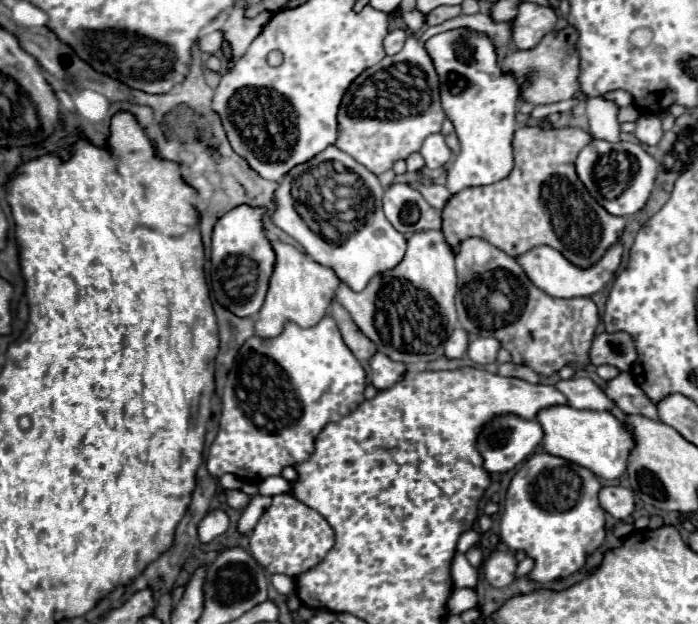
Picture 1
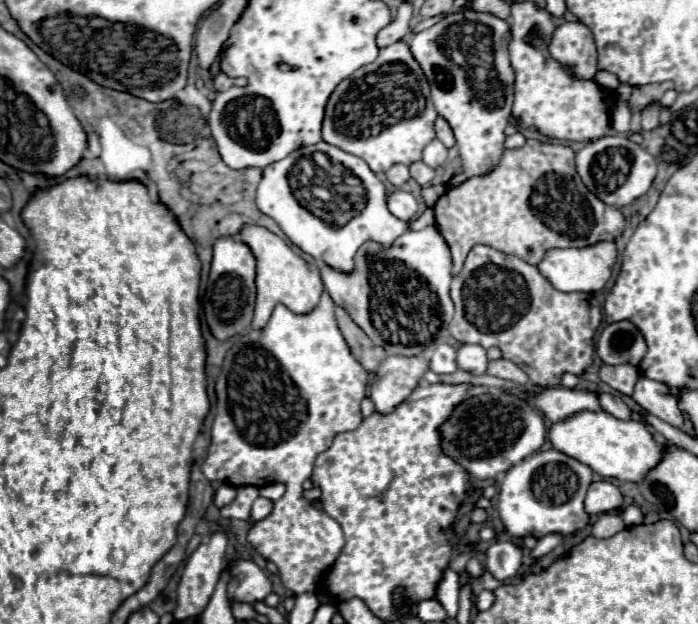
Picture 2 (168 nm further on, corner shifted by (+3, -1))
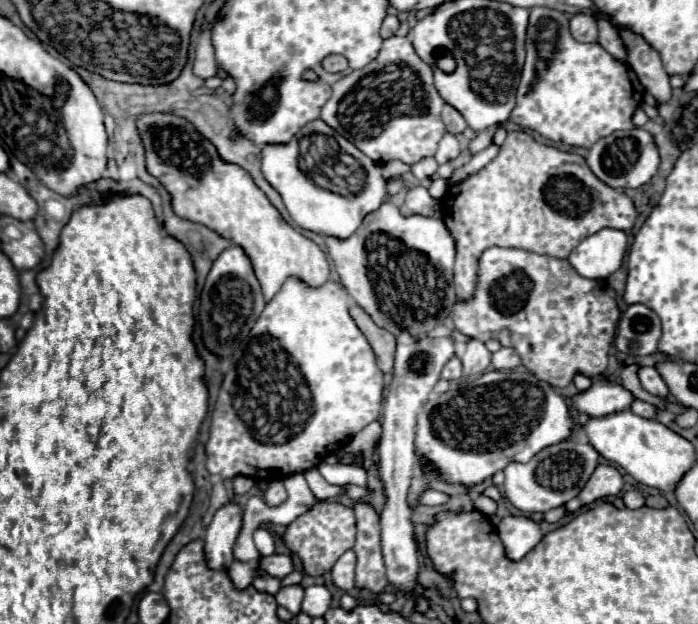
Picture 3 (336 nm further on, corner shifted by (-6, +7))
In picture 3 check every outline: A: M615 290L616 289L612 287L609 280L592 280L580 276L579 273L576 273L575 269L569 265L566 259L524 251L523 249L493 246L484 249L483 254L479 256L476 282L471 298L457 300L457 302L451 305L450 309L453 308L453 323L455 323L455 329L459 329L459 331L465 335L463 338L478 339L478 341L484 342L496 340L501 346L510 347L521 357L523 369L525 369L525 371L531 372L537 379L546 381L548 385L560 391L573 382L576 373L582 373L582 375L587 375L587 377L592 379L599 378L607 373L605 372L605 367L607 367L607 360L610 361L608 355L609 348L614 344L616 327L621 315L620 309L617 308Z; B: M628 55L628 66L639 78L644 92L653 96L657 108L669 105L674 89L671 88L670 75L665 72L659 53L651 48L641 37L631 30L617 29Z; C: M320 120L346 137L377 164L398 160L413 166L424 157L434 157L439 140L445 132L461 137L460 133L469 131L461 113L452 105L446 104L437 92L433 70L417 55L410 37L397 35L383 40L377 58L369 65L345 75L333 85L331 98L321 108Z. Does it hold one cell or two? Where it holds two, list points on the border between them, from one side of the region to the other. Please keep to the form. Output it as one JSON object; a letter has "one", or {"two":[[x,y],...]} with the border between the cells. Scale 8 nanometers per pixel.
{"A":"one","B":"one","C":{"two":[[446,104],[440,110],[440,118],[446,131]]}}

